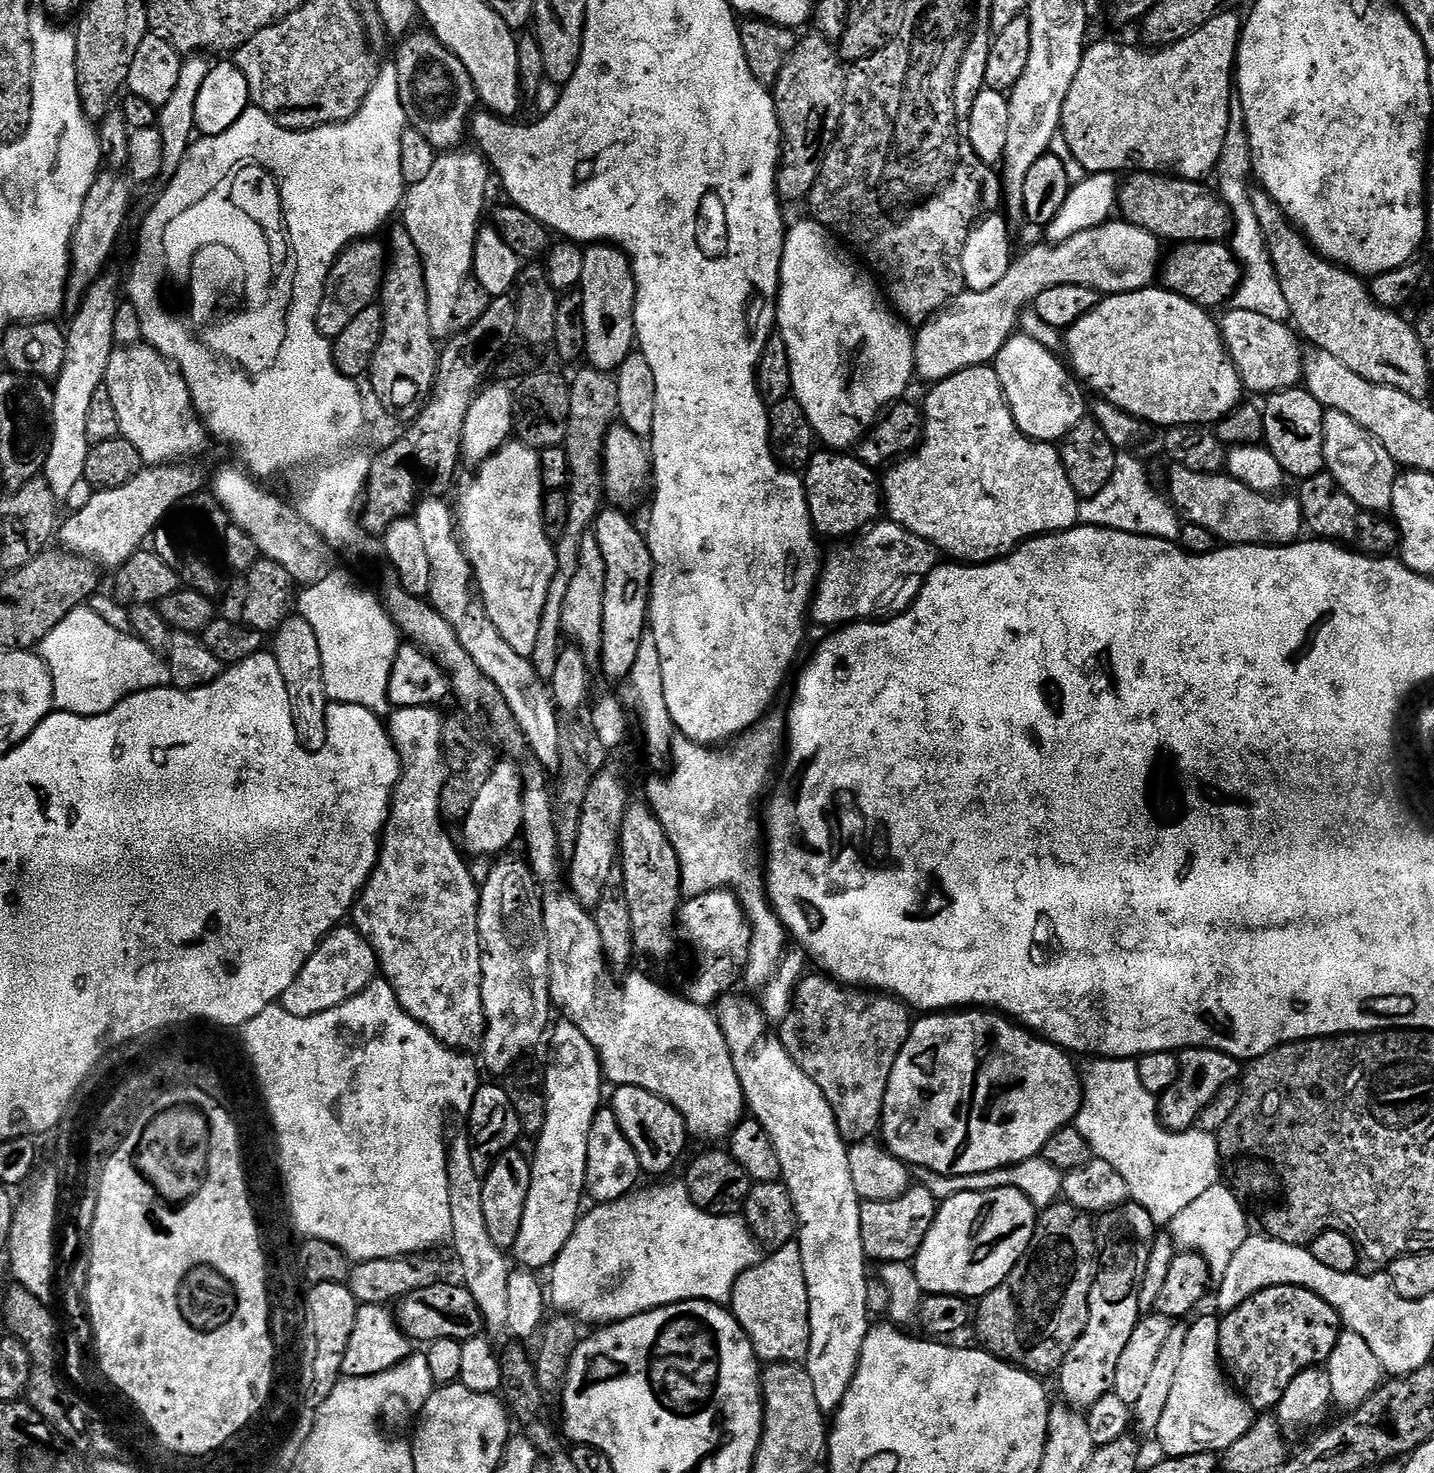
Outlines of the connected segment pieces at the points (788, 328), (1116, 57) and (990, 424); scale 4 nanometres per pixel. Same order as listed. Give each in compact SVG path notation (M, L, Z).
M811 218L798 221L793 228L791 225L785 235L776 323L778 335L786 342L790 354L792 396L806 410L812 431L825 449L855 449L886 409L907 393L904 391L908 383L914 380L913 329L888 303L873 273L837 239L831 228Z
M1221 11L1210 22L1195 28L1185 40L1153 51L1156 52L1153 56L1112 40L1100 40L1085 47L1074 86L1066 94L1060 126L1071 153L1088 174L1151 170L1182 180L1204 182L1212 171L1213 175L1221 167L1228 127L1234 123L1234 73L1242 27L1241 17L1228 11Z
M979 364L973 368L962 370L950 378L933 383L928 392L928 397L922 400L922 411L924 414L924 439L920 442L920 447L915 452L897 459L883 473L882 491L884 493L884 508L886 516L893 524L900 524L906 530L918 534L926 542L933 544L945 557L962 564L991 564L994 560L1001 560L1003 556L1010 555L1026 540L1031 540L1034 536L1043 536L1054 532L1065 532L1067 528L1077 527L1080 519L1081 497L1076 495L1074 486L1064 469L1064 463L1060 457L1060 449L1055 443L1031 440L1029 436L1024 436L1022 430L1012 417L1012 411L1008 408L1008 403L1002 390L1002 382L998 382L998 374L995 367Z

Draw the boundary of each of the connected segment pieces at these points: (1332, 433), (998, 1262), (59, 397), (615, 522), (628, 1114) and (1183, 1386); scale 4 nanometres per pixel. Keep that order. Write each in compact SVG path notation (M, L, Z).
M1331 410L1324 414L1324 466L1330 475L1354 498L1356 505L1365 512L1387 513L1392 506L1394 498L1394 482L1398 475L1398 465L1394 458L1350 414L1342 414Z
M999 1188L998 1190L986 1190L985 1192L967 1192L966 1194L958 1194L951 1196L948 1200L943 1201L936 1209L936 1217L930 1226L930 1230L926 1234L926 1238L920 1247L920 1253L916 1255L914 1267L918 1274L918 1282L922 1286L922 1290L930 1296L938 1294L950 1294L951 1296L963 1296L965 1298L979 1298L990 1294L990 1290L994 1290L1002 1281L1010 1274L1010 1270L1014 1270L1014 1266L1022 1258L1022 1254L1026 1254L1028 1244L1032 1241L1032 1235L1036 1229L1036 1217L1038 1209L1032 1205L1030 1198L1026 1198L1026 1194L1022 1194L1013 1188Z
M109 274L101 275L100 279L94 281L92 287L84 293L79 301L80 309L72 320L72 325L67 325L66 335L68 345L66 346L66 362L62 366L59 376L54 381L52 393L54 394L54 410L52 411L52 442L44 456L44 471L42 479L48 483L55 499L60 502L67 501L70 489L79 480L84 479L86 470L86 458L88 457L89 442L86 434L86 417L90 411L90 401L94 398L94 390L98 390L104 383L106 366L110 364L110 354L117 347L114 342L114 314L116 308L122 302L122 296L116 293L116 280Z
M616 506L605 507L598 514L594 535L606 558L606 598L602 602L602 646L598 663L608 680L627 681L638 658L638 646L650 628L648 599L652 596L652 555L647 535L636 529L627 511Z
M622 1084L615 1091L610 1107L618 1118L618 1126L622 1126L622 1134L626 1134L630 1146L634 1146L634 1154L638 1154L641 1169L645 1173L653 1172L656 1176L670 1171L679 1162L680 1155L684 1152L684 1143L690 1140L682 1114L678 1114L670 1102L650 1090Z
M1200 1316L1191 1321L1188 1327L1186 1342L1183 1347L1182 1362L1171 1387L1170 1398L1157 1426L1155 1439L1160 1441L1165 1457L1189 1456L1203 1452L1223 1454L1234 1442L1238 1442L1252 1428L1254 1410L1239 1391L1226 1379L1225 1369L1220 1359L1220 1320L1212 1316Z

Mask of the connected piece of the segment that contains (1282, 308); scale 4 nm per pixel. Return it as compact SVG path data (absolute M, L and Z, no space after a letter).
M1221 167L1219 195L1232 207L1232 234L1230 247L1238 257L1244 269L1244 279L1234 297L1235 307L1250 310L1254 314L1263 314L1271 320L1287 321L1290 317L1290 306L1286 303L1286 294L1282 294L1282 286L1278 282L1278 274L1274 270L1274 262L1270 258L1270 250L1266 238L1262 234L1262 226L1258 224L1258 214L1254 214L1252 205L1253 189L1248 188L1244 179L1250 176L1249 169Z

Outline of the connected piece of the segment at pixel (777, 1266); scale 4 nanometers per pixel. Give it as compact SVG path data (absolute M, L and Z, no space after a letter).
M799 1243L775 1249L741 1274L732 1291L730 1311L761 1361L794 1364L806 1359L810 1350L810 1306Z

